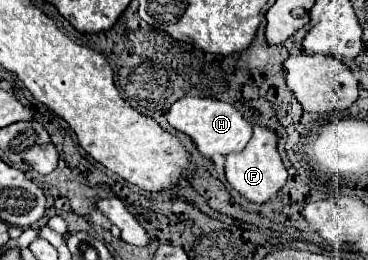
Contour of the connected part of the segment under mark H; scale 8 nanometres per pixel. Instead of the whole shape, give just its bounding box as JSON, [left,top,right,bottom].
[166,95,252,157]

